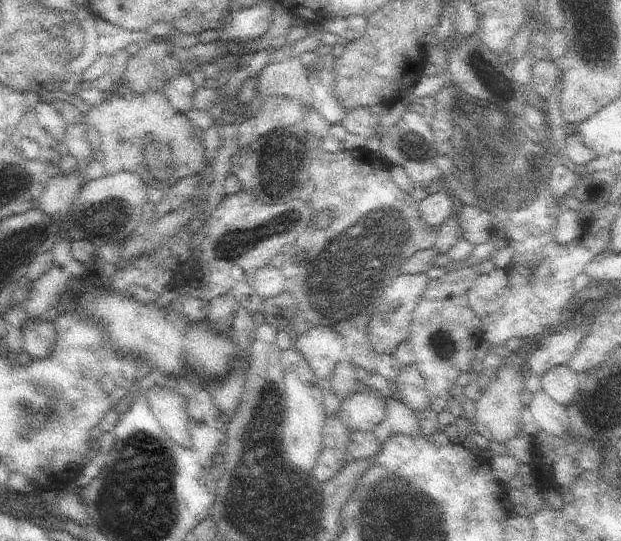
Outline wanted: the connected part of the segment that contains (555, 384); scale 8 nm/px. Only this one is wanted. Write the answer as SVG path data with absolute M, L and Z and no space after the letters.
M567 365L565 367L555 367L555 369L549 369L539 379L539 385L553 401L567 407L567 405L571 405L571 401L581 391L581 375L577 375Z

